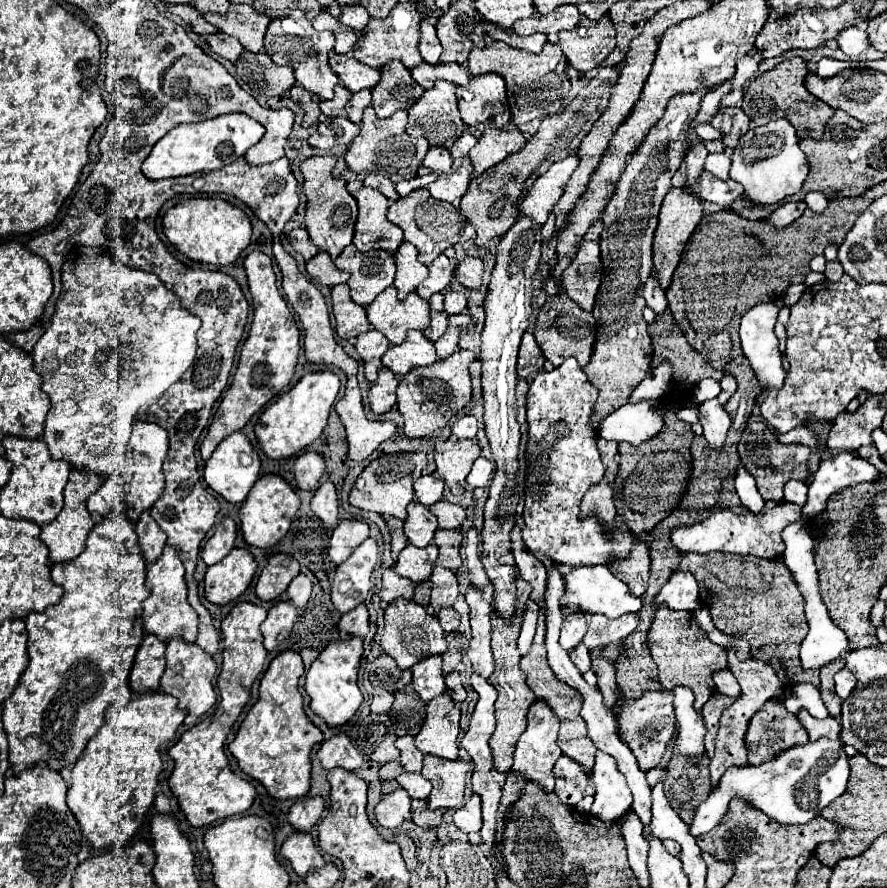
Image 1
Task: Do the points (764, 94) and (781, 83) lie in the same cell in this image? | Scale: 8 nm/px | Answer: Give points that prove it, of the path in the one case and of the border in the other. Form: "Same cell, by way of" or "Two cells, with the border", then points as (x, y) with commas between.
Same cell, by way of (781, 94)

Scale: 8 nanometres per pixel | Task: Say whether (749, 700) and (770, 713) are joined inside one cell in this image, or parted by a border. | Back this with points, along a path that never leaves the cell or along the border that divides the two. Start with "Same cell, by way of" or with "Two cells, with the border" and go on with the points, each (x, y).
Two cells, with the border (747, 764), (746, 733), (750, 726), (750, 719), (760, 709), (762, 709), (762, 707), (769, 700), (775, 699)

